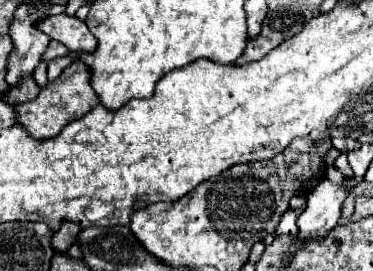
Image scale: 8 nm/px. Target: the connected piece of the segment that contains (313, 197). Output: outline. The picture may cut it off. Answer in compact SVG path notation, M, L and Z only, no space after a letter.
M323 178L307 194L307 206L297 218L299 238L307 240L313 236L325 236L329 230L333 230L341 218L341 206L351 190L353 186L345 190L345 182L333 184L331 180Z

